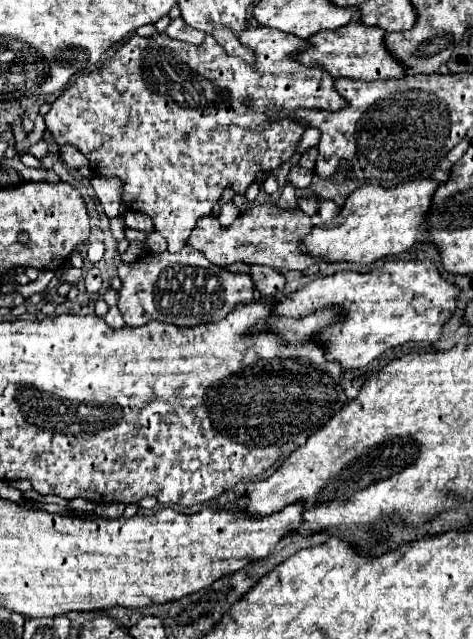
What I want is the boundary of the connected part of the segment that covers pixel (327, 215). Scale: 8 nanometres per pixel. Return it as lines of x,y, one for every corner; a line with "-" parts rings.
319,199
319,207
317,207
317,213
323,221
329,221
329,219
335,219
337,217
337,211
339,207
333,203
333,201
325,201
325,199

